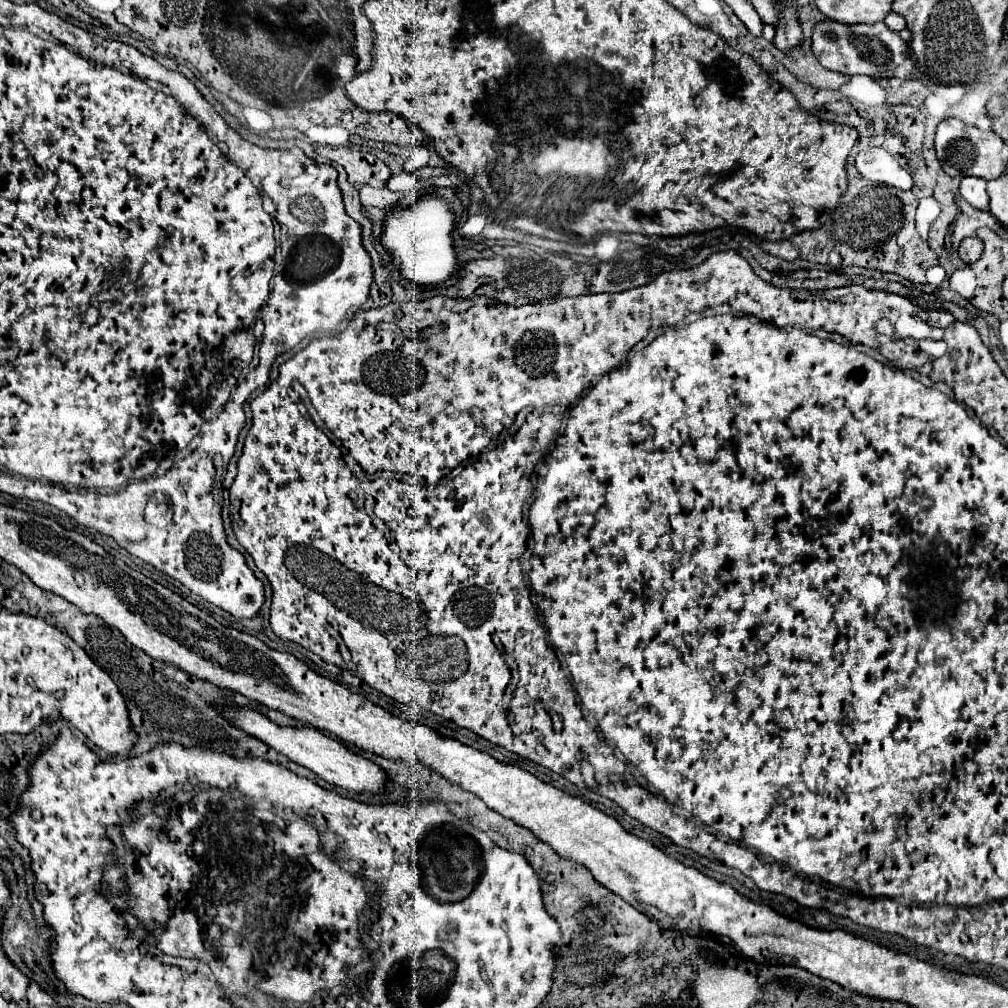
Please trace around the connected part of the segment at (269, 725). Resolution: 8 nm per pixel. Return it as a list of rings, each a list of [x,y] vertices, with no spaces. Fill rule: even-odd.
[[[226,710],[226,718],[230,718],[232,722],[238,722],[238,726],[242,726],[242,730],[246,730],[248,734],[266,742],[268,746],[272,746],[274,750],[278,750],[292,762],[306,766],[308,770],[312,770],[316,776],[320,776],[322,780],[326,780],[332,786],[352,790],[352,792],[362,792],[366,796],[384,794],[388,788],[390,778],[378,764],[358,756],[356,752],[348,750],[340,740],[326,736],[314,728],[280,728],[254,710]]]

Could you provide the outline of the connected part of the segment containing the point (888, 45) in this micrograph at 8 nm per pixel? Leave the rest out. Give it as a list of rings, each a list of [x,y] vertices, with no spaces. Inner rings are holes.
[[[822,20],[812,26],[810,46],[812,46],[814,56],[824,68],[846,74],[846,76],[864,74],[870,78],[888,76],[888,78],[902,78],[902,80],[922,76],[914,68],[908,44],[898,36],[898,32],[890,30],[884,22],[870,24],[870,26],[866,24],[848,26],[848,24],[838,24],[834,20]],[[884,68],[888,68],[886,74],[884,74]]]

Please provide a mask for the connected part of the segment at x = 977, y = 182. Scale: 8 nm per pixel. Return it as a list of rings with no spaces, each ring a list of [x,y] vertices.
[[[962,178],[960,194],[974,208],[978,208],[978,210],[986,210],[988,208],[986,180],[982,180],[982,178]]]

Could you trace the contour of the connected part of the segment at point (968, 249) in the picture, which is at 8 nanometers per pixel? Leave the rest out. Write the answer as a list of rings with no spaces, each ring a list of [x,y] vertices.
[[[976,236],[964,238],[964,240],[960,242],[958,254],[960,254],[960,258],[962,258],[966,264],[970,264],[970,262],[978,260],[978,258],[980,258],[980,254],[982,254],[982,240],[980,240],[980,238],[976,238]]]

